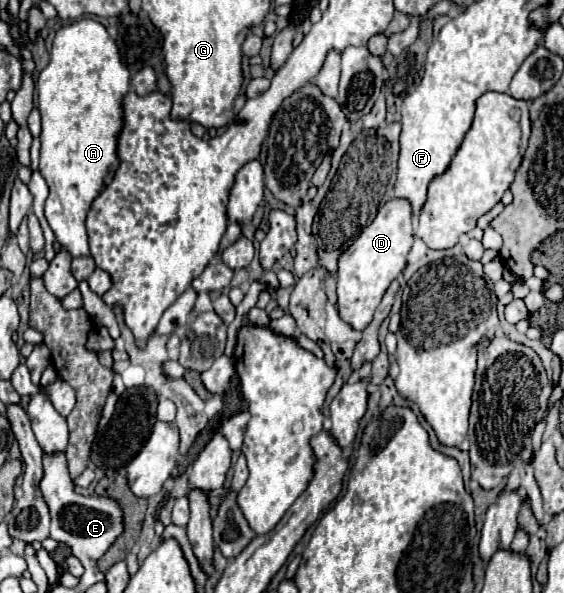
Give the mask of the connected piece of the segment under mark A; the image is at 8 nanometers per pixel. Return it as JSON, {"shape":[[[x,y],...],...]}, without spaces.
{"shape":[[[91,18],[63,26],[57,32],[51,50],[51,62],[37,78],[37,104],[41,112],[39,172],[49,186],[45,218],[55,232],[55,238],[69,250],[71,256],[89,256],[85,232],[87,210],[95,196],[113,180],[119,168],[117,140],[123,128],[123,98],[129,92],[130,80],[130,70],[122,61],[115,40],[99,22]]]}

